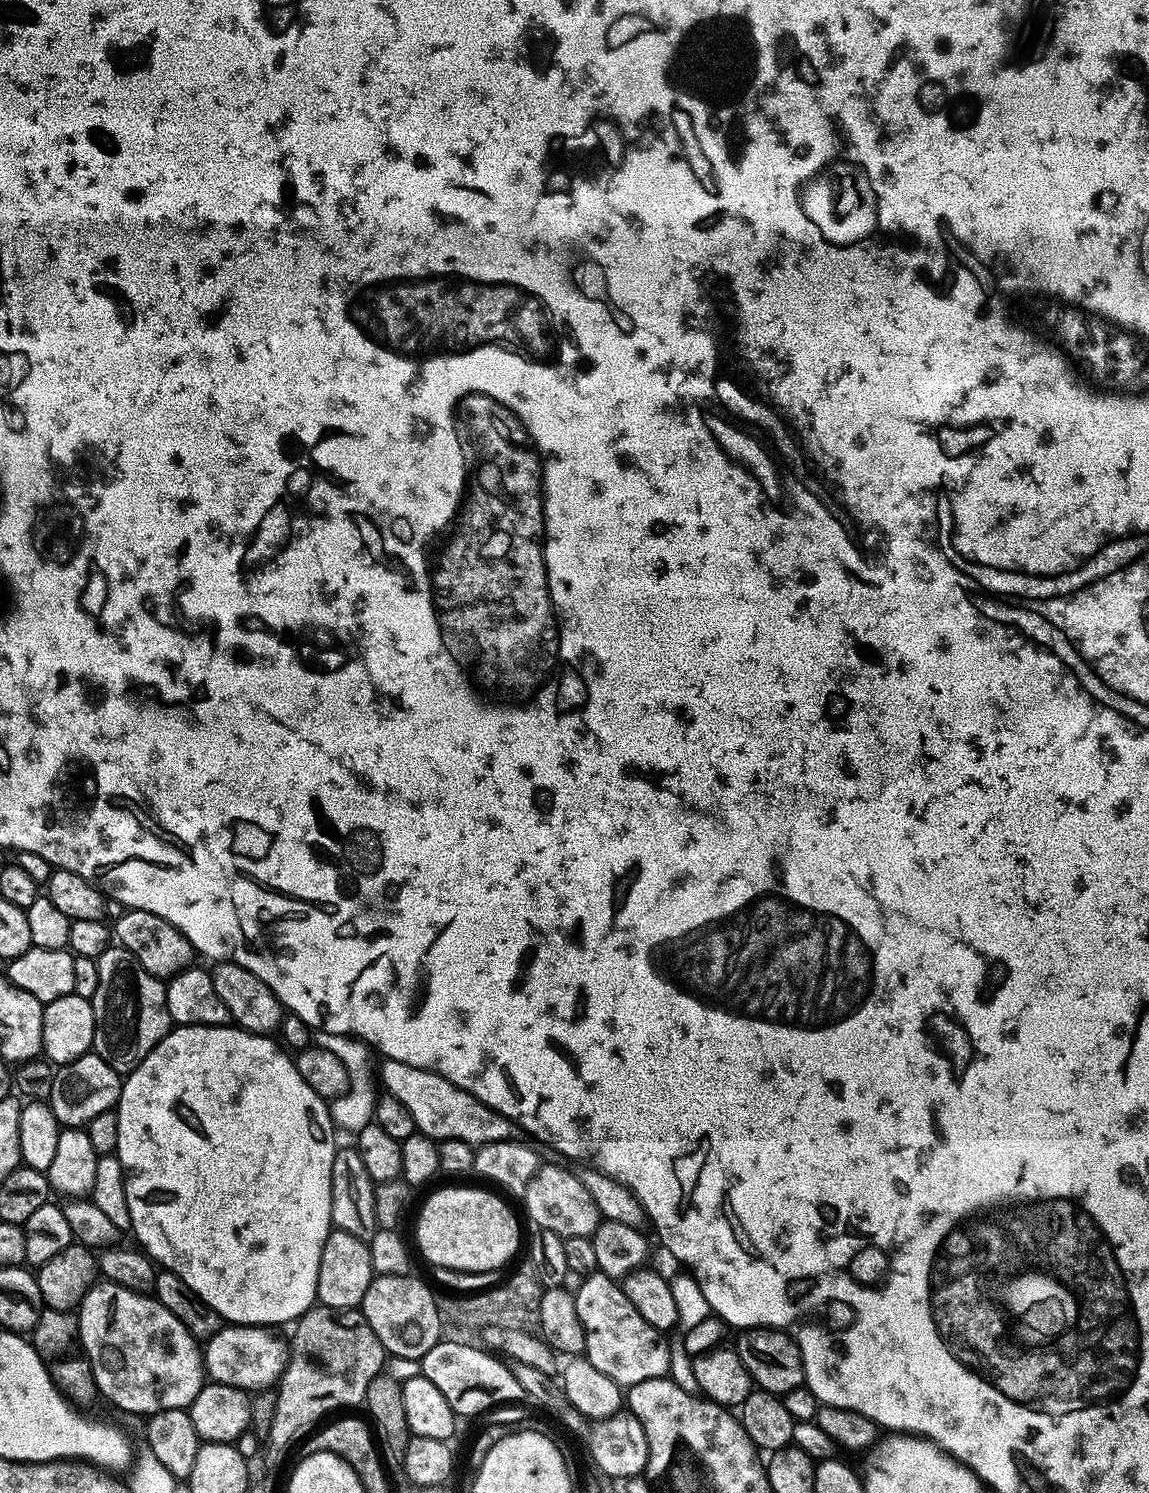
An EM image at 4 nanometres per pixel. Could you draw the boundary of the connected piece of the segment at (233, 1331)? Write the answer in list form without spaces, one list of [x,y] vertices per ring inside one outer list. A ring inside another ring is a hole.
[[[237,1324],[220,1329],[202,1348],[204,1371],[215,1383],[245,1390],[268,1390],[279,1381],[288,1364],[289,1345],[271,1336],[264,1326]]]

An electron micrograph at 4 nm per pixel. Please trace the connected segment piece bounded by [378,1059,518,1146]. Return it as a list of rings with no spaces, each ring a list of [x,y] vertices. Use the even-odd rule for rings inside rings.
[[[385,1059],[384,1065],[378,1068],[378,1076],[384,1079],[383,1091],[389,1096],[398,1098],[410,1115],[414,1117],[417,1132],[429,1136],[437,1142],[441,1140],[461,1140],[473,1146],[515,1140],[518,1136],[517,1121],[498,1114],[486,1102],[478,1102],[474,1094],[454,1086],[446,1078],[418,1066],[406,1066],[406,1062]]]

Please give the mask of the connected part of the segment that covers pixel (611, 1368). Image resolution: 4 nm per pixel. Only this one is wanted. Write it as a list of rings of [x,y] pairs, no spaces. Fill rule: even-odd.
[[[599,1270],[583,1277],[579,1283],[580,1289],[575,1289],[574,1295],[578,1318],[586,1334],[583,1355],[588,1357],[589,1362],[598,1366],[606,1378],[621,1386],[667,1377],[671,1366],[669,1341],[665,1333],[650,1326],[650,1322],[634,1310],[634,1302],[626,1298],[623,1287]]]

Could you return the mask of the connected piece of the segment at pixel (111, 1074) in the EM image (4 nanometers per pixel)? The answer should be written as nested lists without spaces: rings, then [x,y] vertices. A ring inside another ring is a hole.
[[[87,1052],[74,1058],[69,1064],[56,1068],[54,1086],[46,1103],[52,1107],[57,1122],[65,1128],[84,1128],[98,1114],[110,1112],[120,1102],[121,1073],[115,1072],[103,1058],[95,1052]]]

